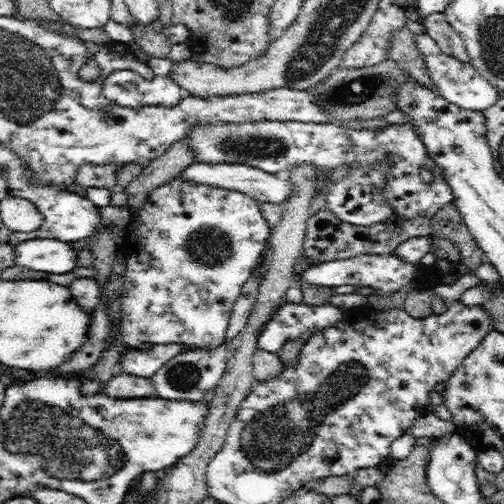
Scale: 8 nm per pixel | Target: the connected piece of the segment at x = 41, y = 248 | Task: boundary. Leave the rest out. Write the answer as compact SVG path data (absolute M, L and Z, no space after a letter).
M32 239L21 242L14 250L14 264L27 269L52 274L73 272L78 251L71 243L56 239Z

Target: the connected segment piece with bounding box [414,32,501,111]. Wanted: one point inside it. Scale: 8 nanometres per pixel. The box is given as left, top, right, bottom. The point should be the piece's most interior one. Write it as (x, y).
(457, 81)

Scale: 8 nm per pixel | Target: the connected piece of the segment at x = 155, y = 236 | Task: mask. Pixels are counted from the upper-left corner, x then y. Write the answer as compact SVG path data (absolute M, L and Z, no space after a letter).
M181 176L174 178L158 188L154 188L148 198L144 200L141 208L137 214L131 215L130 223L125 228L123 240L119 247L121 253L126 258L126 274L123 276L125 290L122 292L123 304L121 313L121 322L119 326L119 341L125 343L131 348L138 348L143 343L150 343L154 345L162 345L169 343L176 343L186 345L187 350L190 349L216 349L225 344L226 332L230 316L238 299L242 293L242 286L252 277L253 272L259 266L259 260L266 251L271 235L272 227L267 223L267 220L262 216L260 210L260 202L254 198L229 188L222 188L221 186L210 186L209 184L192 184L186 182Z

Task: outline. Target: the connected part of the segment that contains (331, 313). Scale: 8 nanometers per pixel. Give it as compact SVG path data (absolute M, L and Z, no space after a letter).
M286 302L263 326L257 339L258 347L277 355L286 343L300 340L306 342L318 330L338 323L343 318L343 312L344 310L330 303L308 306L304 303Z

